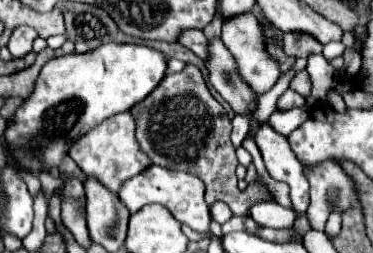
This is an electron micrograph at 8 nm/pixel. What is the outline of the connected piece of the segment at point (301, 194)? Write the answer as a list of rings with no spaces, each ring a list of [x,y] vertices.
[[[263,124],[257,132],[255,142],[263,154],[263,160],[267,164],[267,172],[275,180],[289,184],[293,210],[303,214],[309,206],[309,182],[303,176],[301,162],[295,158],[295,154],[291,154],[287,138],[277,134],[267,124]]]

